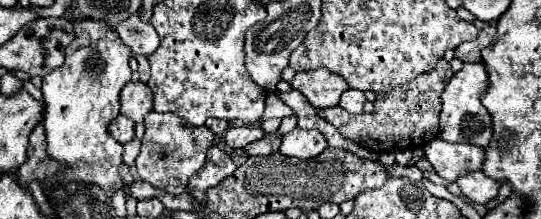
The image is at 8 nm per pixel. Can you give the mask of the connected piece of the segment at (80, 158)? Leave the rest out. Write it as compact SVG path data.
M77 19L75 23L75 39L65 51L65 63L51 71L49 75L43 77L43 99L45 99L45 131L47 131L47 153L67 165L65 171L59 171L59 175L53 175L45 179L43 189L49 197L63 201L65 199L65 189L55 187L63 179L67 181L85 181L85 183L97 183L105 189L107 195L113 191L121 189L121 177L119 177L119 165L121 155L123 155L123 145L115 141L109 133L107 127L109 123L119 115L119 93L127 81L131 81L131 69L129 69L129 59L131 59L131 49L121 41L115 29L105 27L105 23L95 21L95 19Z

